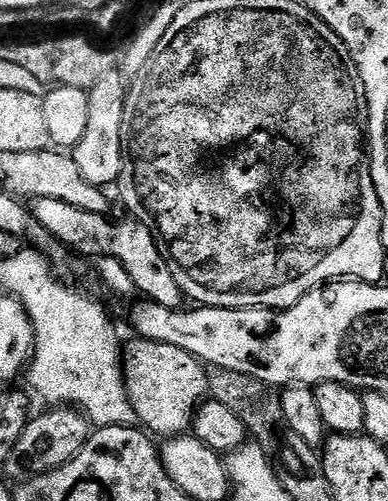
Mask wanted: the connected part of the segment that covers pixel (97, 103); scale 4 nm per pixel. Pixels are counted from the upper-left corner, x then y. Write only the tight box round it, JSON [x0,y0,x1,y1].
[72,69,127,189]

